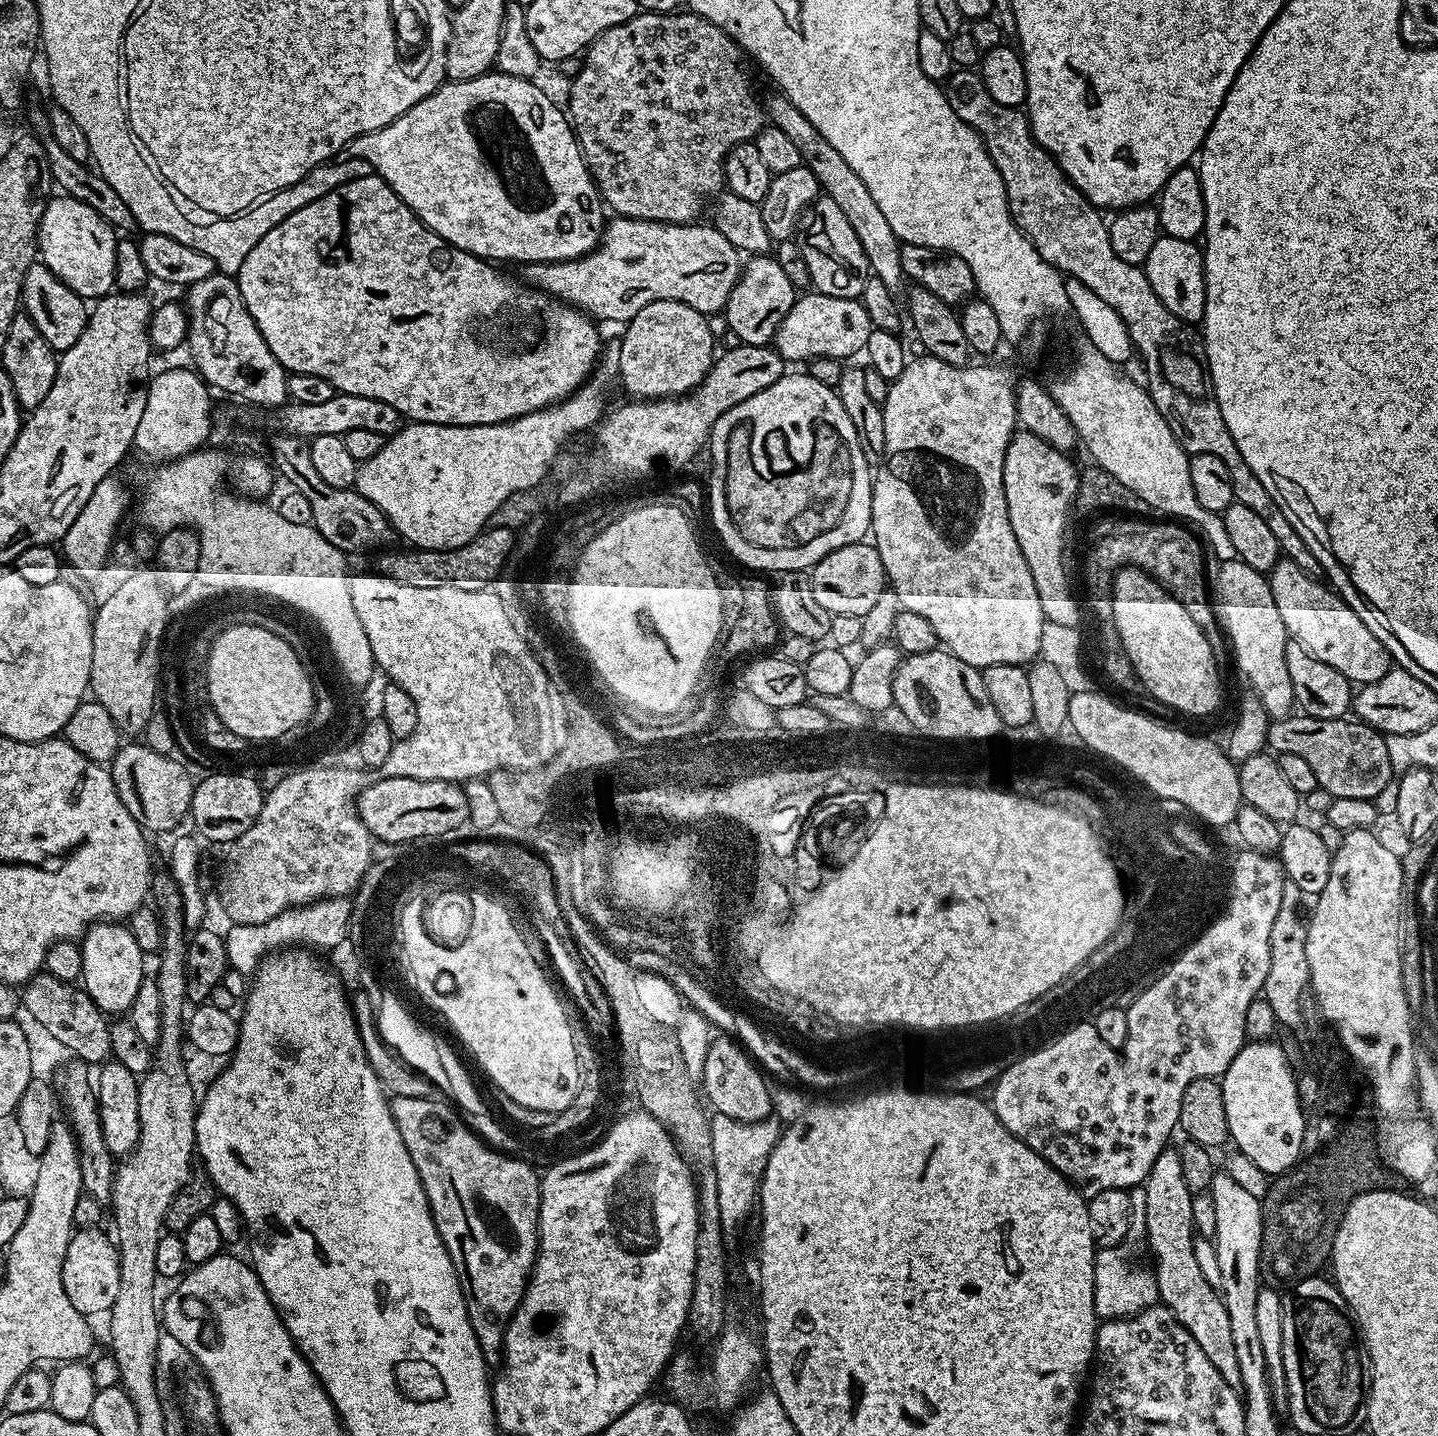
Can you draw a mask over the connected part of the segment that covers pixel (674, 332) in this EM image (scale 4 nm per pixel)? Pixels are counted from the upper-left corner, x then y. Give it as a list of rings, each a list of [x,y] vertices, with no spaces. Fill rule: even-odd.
[[[673,300],[650,302],[650,306],[642,306],[642,310],[638,310],[638,314],[634,314],[634,318],[627,321],[625,328],[628,329],[619,337],[622,342],[622,354],[618,358],[620,367],[618,380],[622,388],[624,384],[629,397],[641,400],[679,398],[697,388],[712,369],[714,337],[710,334],[708,316],[682,302]]]

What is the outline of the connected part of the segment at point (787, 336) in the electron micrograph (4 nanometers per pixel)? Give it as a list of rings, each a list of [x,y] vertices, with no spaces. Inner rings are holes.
[[[815,290],[804,295],[797,299],[790,314],[782,318],[782,326],[778,326],[776,331],[774,347],[784,361],[807,362],[825,356],[844,362],[847,361],[847,356],[852,356],[855,352],[864,352],[873,326],[867,310],[859,300],[834,298],[830,294],[822,294]]]

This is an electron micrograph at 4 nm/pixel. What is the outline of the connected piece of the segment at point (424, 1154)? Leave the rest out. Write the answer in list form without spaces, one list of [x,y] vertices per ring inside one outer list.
[[[392,1096],[392,1117],[426,1190],[434,1226],[454,1262],[461,1284],[466,1286],[464,1301],[468,1304],[470,1326],[474,1326],[484,1363],[496,1366],[502,1360],[506,1321],[524,1297],[528,1278],[536,1265],[536,1251],[540,1248],[540,1176],[526,1161],[518,1160],[522,1158],[489,1147],[468,1124],[464,1125],[465,1117],[461,1113],[442,1100]]]

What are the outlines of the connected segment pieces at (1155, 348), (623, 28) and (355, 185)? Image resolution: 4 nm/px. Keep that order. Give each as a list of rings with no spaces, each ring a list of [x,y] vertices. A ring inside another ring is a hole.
[[[976,70],[953,71],[943,89],[945,98],[950,102],[950,110],[954,110],[954,114],[958,114],[958,118],[962,118],[962,122],[966,122],[966,126],[973,128],[982,138],[1002,178],[1008,209],[1021,234],[1031,242],[1034,250],[1038,250],[1038,254],[1042,254],[1046,262],[1050,262],[1050,266],[1054,266],[1065,277],[1085,283],[1122,316],[1129,328],[1133,349],[1144,359],[1144,368],[1148,371],[1146,387],[1155,397],[1161,412],[1170,413],[1177,425],[1196,424],[1203,418],[1204,412],[1213,416],[1213,420],[1204,428],[1204,440],[1185,439],[1184,451],[1189,454],[1214,454],[1222,458],[1222,462],[1226,462],[1226,470],[1230,470],[1235,503],[1250,506],[1254,514],[1266,521],[1274,538],[1278,538],[1281,553],[1294,561],[1307,576],[1323,577],[1324,567],[1318,558],[1314,558],[1314,554],[1310,554],[1306,542],[1302,542],[1302,534],[1294,530],[1288,519],[1288,513],[1276,505],[1274,498],[1270,498],[1266,486],[1262,486],[1254,470],[1246,466],[1246,458],[1242,458],[1236,449],[1230,430],[1224,428],[1223,420],[1216,418],[1219,417],[1220,408],[1216,404],[1212,378],[1208,375],[1204,359],[1204,341],[1197,329],[1174,318],[1174,314],[1170,314],[1170,310],[1158,302],[1158,294],[1154,294],[1154,286],[1150,286],[1143,267],[1122,262],[1114,254],[1108,233],[1109,225],[1100,217],[1103,215],[1095,204],[1088,203],[1088,199],[1074,187],[1068,175],[1058,167],[1052,154],[1037,142],[1027,115],[1020,108],[1002,106],[1002,102],[990,98]]]
[[[637,11],[634,18],[606,30],[592,41],[583,53],[584,65],[581,66],[580,73],[571,77],[572,85],[566,105],[568,123],[572,125],[572,130],[576,133],[580,153],[584,156],[584,165],[588,167],[588,173],[591,174],[592,181],[596,183],[596,190],[600,193],[601,201],[609,209],[612,207],[611,211],[617,216],[635,220],[657,220],[663,224],[693,223],[699,217],[696,215],[704,208],[704,200],[711,201],[725,187],[724,156],[730,154],[734,146],[755,141],[758,133],[766,127],[766,112],[762,107],[762,100],[756,97],[756,92],[752,89],[752,80],[748,77],[747,66],[744,65],[746,56],[740,45],[732,41],[721,28],[714,26],[714,22],[696,15],[695,11],[684,11]]]
[[[375,174],[366,178],[354,178],[354,182],[346,182],[342,186],[338,186],[334,190],[330,190],[330,194],[320,196],[318,202],[310,202],[310,206],[302,206],[302,210],[297,210],[295,214],[290,214],[290,218],[280,220],[278,226],[274,226],[270,230],[270,234],[266,234],[266,238],[262,238],[262,242],[258,242],[258,246],[254,246],[254,250],[250,250],[246,254],[246,262],[242,262],[238,273],[238,283],[240,293],[246,302],[246,310],[250,310],[250,318],[254,318],[254,322],[258,326],[258,330],[262,334],[262,338],[266,338],[266,346],[270,346],[270,354],[274,354],[274,358],[278,358],[278,362],[283,366],[285,372],[291,374],[314,374],[317,378],[326,378],[326,382],[330,382],[330,386],[337,392],[346,394],[358,394],[362,398],[378,398],[378,402],[387,402],[389,406],[394,406],[394,410],[398,410],[405,421],[415,422],[418,424],[453,424],[454,426],[478,426],[479,424],[501,424],[507,420],[516,420],[519,416],[530,414],[534,410],[542,410],[550,408],[554,404],[560,403],[561,400],[572,395],[573,392],[579,390],[584,384],[584,379],[592,372],[593,366],[600,358],[600,349],[602,347],[602,335],[597,325],[594,323],[591,316],[583,313],[578,308],[572,307],[570,304],[561,304],[560,301],[552,299],[550,296],[545,296],[543,292],[529,290],[519,279],[507,276],[504,272],[499,272],[499,267],[493,266],[489,261],[482,260],[480,257],[470,254],[466,250],[458,250],[452,244],[447,244],[438,234],[431,232],[419,218],[414,215],[406,206],[406,202],[402,202],[402,198],[398,198],[398,194],[394,194],[394,190],[390,190],[390,186],[386,181]],[[532,315],[540,316],[540,324],[544,327],[544,333],[541,334],[540,340],[544,344],[536,344],[532,348],[532,352],[528,348],[520,348],[517,352],[511,352],[508,348],[499,348],[496,344],[491,344],[488,340],[480,340],[480,324],[484,324],[487,320],[496,320],[501,316],[502,319],[516,320],[521,316],[522,319],[528,320]]]

